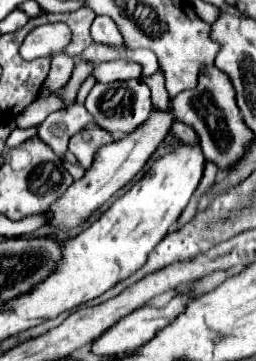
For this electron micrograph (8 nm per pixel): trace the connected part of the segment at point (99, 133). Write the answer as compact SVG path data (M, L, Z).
M95 124L77 132L71 142L69 142L69 152L75 154L75 158L79 160L79 164L83 168L89 168L93 162L93 156L97 152L97 148L105 146L113 142L113 136L109 132L105 132L103 128L97 128Z

